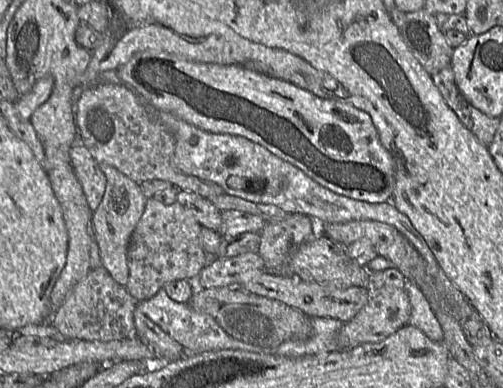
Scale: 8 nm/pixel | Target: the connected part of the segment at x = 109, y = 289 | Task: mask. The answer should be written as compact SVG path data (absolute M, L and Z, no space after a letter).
M99 267L91 270L73 288L65 302L50 317L49 323L69 338L102 342L121 340L135 334L134 309L135 301L132 299L130 293L124 286L115 282L103 267Z

